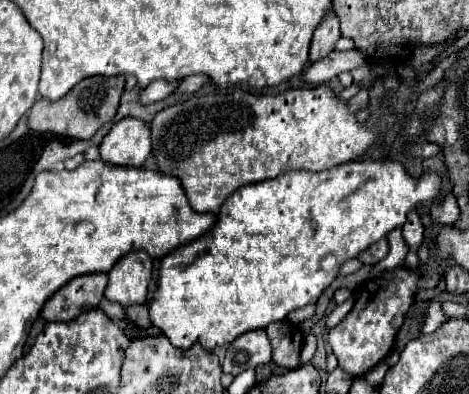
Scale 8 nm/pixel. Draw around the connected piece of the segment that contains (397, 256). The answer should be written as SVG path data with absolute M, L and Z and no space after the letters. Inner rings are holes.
M402 228L392 230L392 234L388 234L386 238L388 238L388 244L390 244L390 250L388 250L386 258L384 258L380 264L374 266L370 278L378 276L378 274L382 274L382 272L386 272L386 270L394 270L394 268L398 268L398 266L404 264L404 258L406 258L406 254L408 254L408 246L406 246L406 242L404 242L404 238L402 238Z

